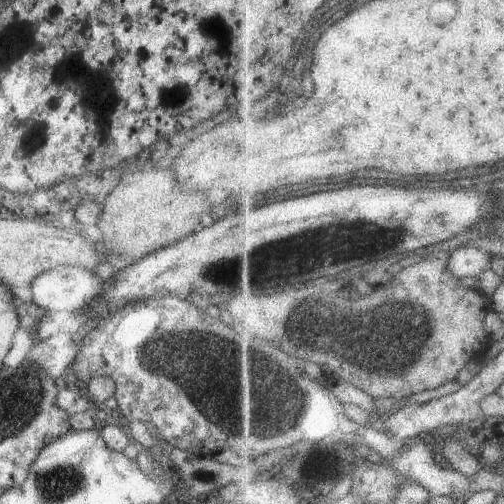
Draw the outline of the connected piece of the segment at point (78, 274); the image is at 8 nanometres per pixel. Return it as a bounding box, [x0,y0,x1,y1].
[31,265,106,312]

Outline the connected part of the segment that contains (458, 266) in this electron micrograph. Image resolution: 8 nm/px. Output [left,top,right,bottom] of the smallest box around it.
[449,246,492,279]

